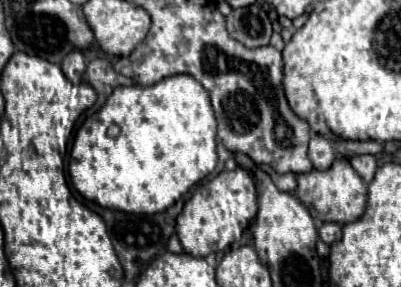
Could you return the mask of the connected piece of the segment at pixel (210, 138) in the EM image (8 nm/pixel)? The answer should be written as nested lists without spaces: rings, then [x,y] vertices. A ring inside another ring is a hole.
[[[176,75],[150,87],[116,87],[106,105],[78,129],[68,173],[74,189],[88,201],[124,213],[154,215],[208,177],[216,163],[216,117],[208,93],[194,77]],[[110,125],[120,127],[118,137],[108,135]]]

